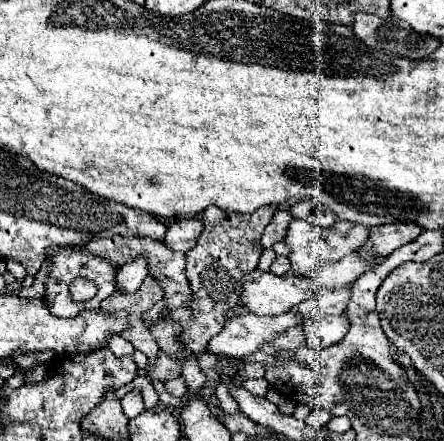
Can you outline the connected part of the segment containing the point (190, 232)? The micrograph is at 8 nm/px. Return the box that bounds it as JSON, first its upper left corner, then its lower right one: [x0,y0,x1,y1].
[164,217,202,253]

